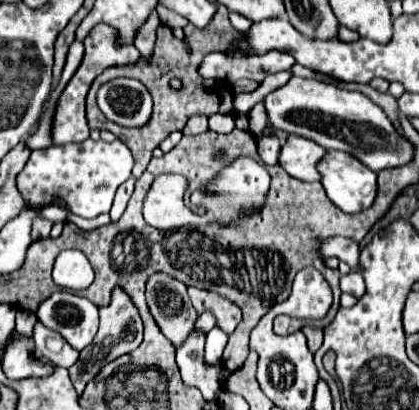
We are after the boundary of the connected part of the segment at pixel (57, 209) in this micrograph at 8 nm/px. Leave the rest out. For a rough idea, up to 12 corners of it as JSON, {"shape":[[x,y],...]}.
{"shape":[[46,206],[40,216],[64,222],[66,208]]}

